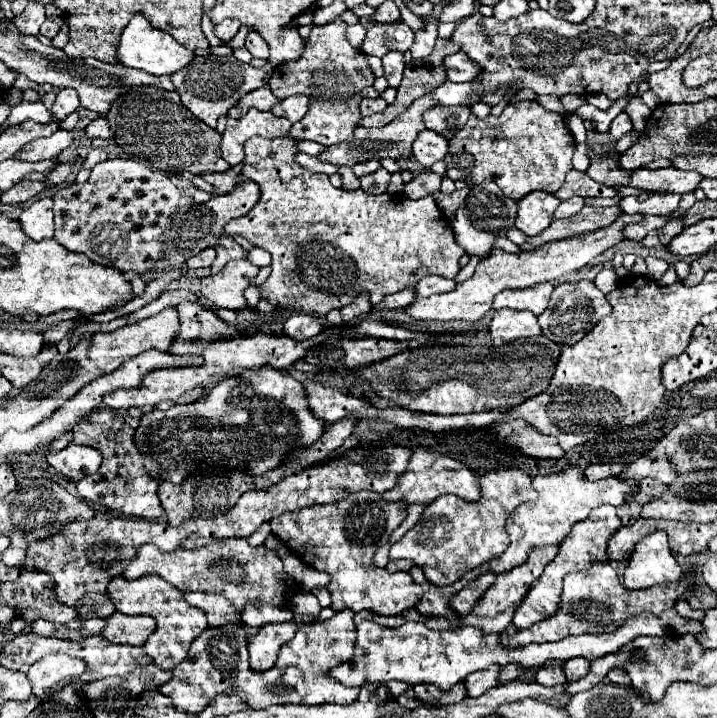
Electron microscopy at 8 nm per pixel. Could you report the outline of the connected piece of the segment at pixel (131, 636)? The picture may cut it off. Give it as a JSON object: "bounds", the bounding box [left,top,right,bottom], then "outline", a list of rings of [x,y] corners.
{"bounds":[103,613,155,645],"outline":[[[113,613],[107,619],[107,625],[103,629],[103,637],[111,639],[111,643],[129,643],[129,645],[143,645],[147,637],[155,631],[155,619],[147,615],[123,615]]]}

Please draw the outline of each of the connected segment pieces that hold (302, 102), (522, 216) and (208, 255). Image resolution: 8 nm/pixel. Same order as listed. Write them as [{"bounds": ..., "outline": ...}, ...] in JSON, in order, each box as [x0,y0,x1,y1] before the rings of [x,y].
[{"bounds":[271,95,309,123],"outline":[[[291,95],[291,97],[283,99],[283,101],[279,101],[271,109],[271,113],[277,115],[277,117],[285,117],[291,123],[297,123],[297,121],[301,121],[305,117],[307,107],[309,107],[309,99],[305,95]]]},{"bounds":[515,191,559,235],"outline":[[[545,191],[529,193],[519,201],[515,227],[525,235],[539,235],[553,221],[553,211],[559,207],[559,199]]]},{"bounds":[187,247,215,269],"outline":[[[207,247],[207,249],[203,249],[203,251],[199,253],[199,255],[191,257],[191,259],[187,261],[187,267],[189,267],[189,269],[201,269],[201,267],[211,267],[213,259],[215,259],[215,249],[213,249],[213,247]]]}]

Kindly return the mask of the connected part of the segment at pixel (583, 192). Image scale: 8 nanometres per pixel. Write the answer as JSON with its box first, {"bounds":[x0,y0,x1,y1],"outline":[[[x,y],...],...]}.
{"bounds":[555,171,617,201],"outline":[[[569,171],[563,187],[555,193],[561,201],[567,201],[573,195],[579,197],[615,197],[617,191],[613,187],[603,187],[601,183],[595,183],[587,173],[581,171]]]}

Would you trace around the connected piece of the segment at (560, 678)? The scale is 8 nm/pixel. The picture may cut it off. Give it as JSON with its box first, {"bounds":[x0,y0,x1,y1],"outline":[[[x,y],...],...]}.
{"bounds":[535,663,567,687],"outline":[[[553,663],[553,665],[541,667],[541,669],[535,673],[535,681],[537,681],[537,683],[543,683],[545,687],[553,687],[553,685],[563,685],[563,683],[567,683],[567,679],[565,679],[565,675],[563,675],[561,663]]]}

